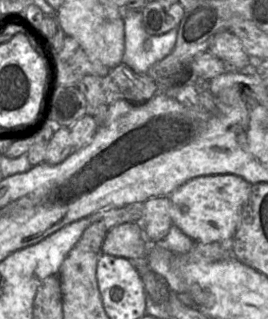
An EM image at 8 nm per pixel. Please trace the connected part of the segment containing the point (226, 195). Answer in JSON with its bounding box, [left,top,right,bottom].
[168,174,251,243]

